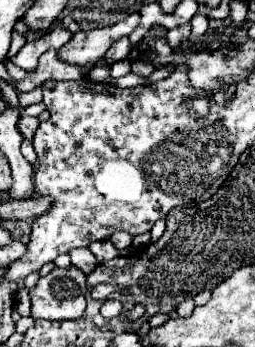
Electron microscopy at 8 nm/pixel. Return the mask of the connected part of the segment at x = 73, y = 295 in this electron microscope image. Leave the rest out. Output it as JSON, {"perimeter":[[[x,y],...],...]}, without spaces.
{"perimeter":[[[76,266],[54,268],[30,290],[34,320],[76,320],[86,310],[86,276]]]}

